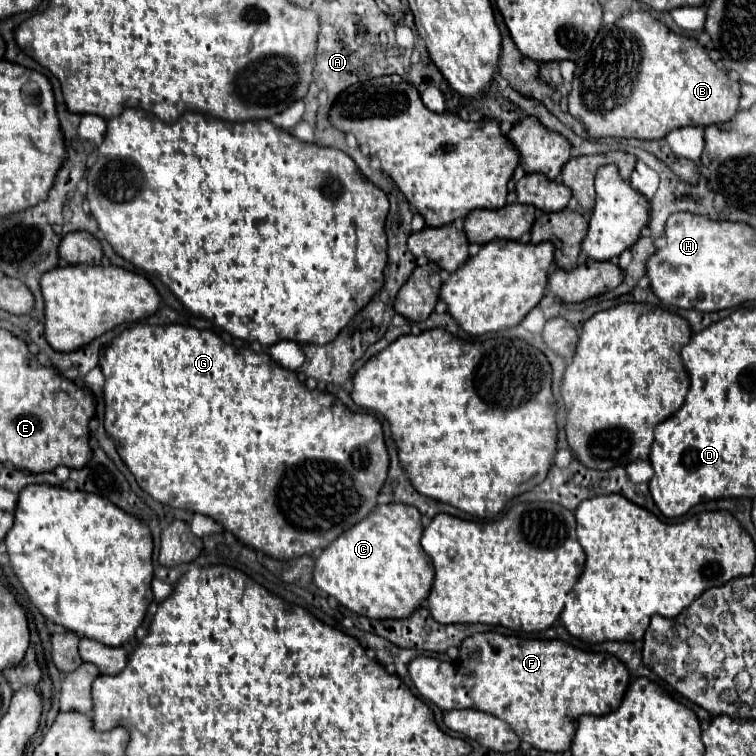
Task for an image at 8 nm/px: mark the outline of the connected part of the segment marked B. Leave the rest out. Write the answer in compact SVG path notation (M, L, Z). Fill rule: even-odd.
M637 10L619 18L615 24L603 26L591 50L577 62L573 90L569 94L569 112L585 124L591 138L619 136L659 140L681 126L711 126L731 120L737 112L739 98L741 84L713 64L705 46L691 36L675 34L649 12Z

